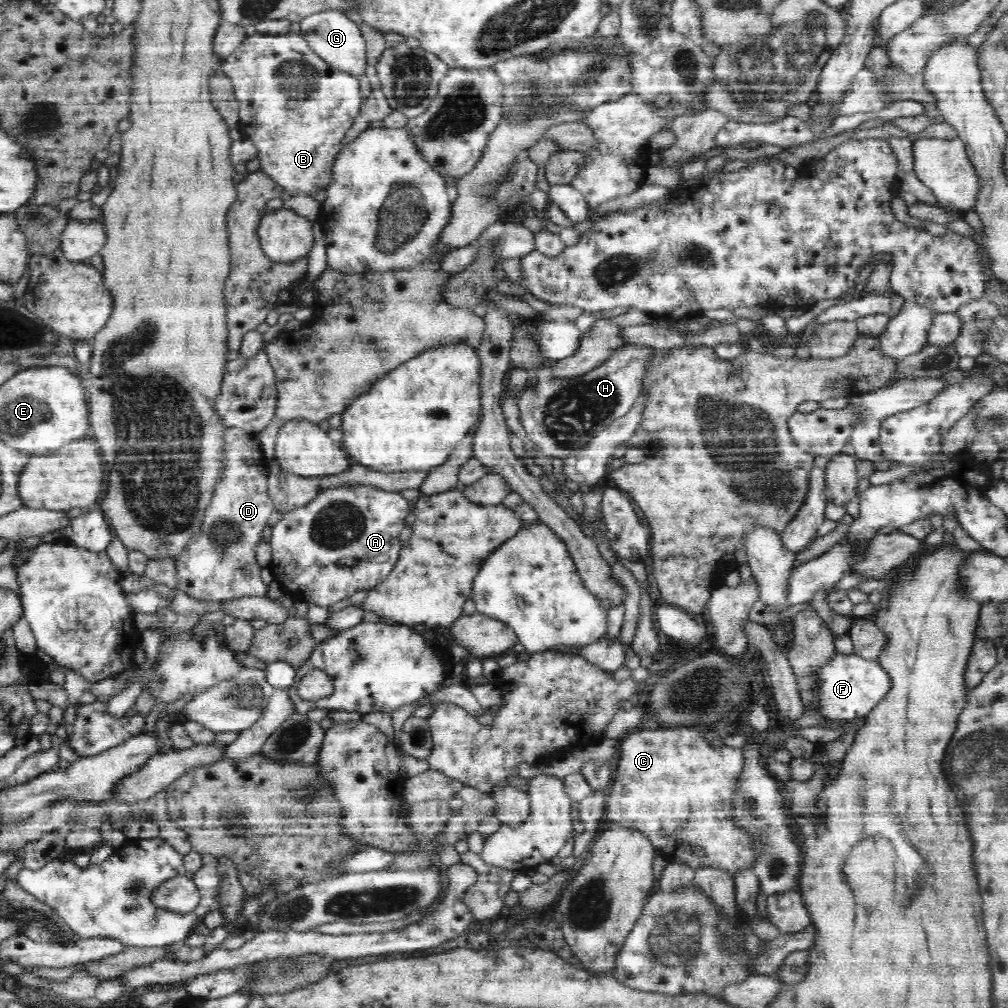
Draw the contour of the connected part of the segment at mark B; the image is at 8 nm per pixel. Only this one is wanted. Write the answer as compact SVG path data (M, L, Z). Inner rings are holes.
M286 32L281 35L264 35L256 33L246 38L242 47L230 58L226 58L223 63L223 73L234 85L234 94L237 98L240 121L238 128L241 130L244 138L252 141L257 148L256 158L260 160L261 171L265 172L278 186L285 189L285 192L291 195L308 195L312 192L318 192L319 189L326 189L332 184L332 172L335 157L342 150L342 138L346 132L354 126L356 118L361 111L364 99L360 96L360 81L356 82L356 100L338 100L338 106L312 106L310 104L310 94L318 88L320 76L316 74L322 70L330 70L330 78L344 74L344 71L338 72L338 69L326 63L320 56L316 56L311 51L306 40L302 38L299 32ZM288 60L288 82L286 90L290 98L282 98L282 90L278 88L274 74L284 74L284 62Z

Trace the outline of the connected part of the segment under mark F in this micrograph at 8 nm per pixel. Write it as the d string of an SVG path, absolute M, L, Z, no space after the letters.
M855 652L851 655L836 654L832 664L820 668L820 696L818 704L830 720L852 720L866 716L886 698L891 688L890 675L876 660L864 659Z

